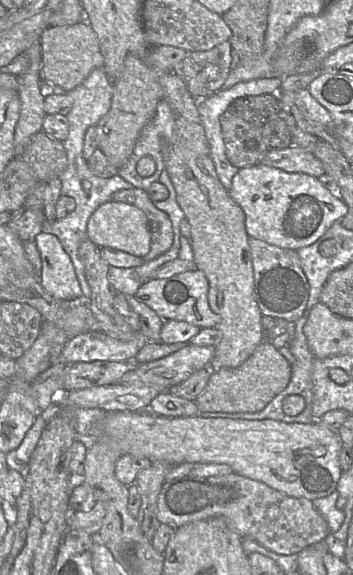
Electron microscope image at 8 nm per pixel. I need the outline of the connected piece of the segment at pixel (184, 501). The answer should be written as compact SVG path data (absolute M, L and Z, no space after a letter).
M234 472L222 476L185 476L163 483L157 501L157 519L160 523L178 528L194 521L216 517L226 518L230 527L242 538L251 537L265 548L281 555L298 554L306 547L323 541L330 533L327 521L311 500L288 496L263 482Z

